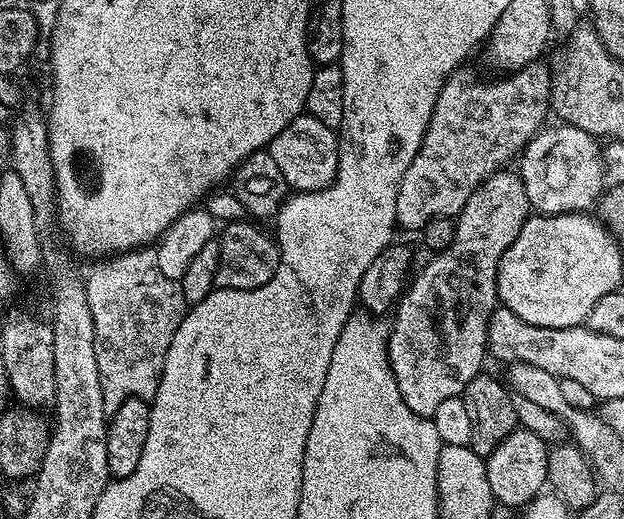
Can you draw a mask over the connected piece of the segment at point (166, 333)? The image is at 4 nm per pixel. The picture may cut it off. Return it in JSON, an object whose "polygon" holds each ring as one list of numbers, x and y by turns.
{"polygon":[[153,246,121,251,118,255,102,257,90,272,85,272,88,309,92,309,92,325,96,325,96,369,100,369,100,389,104,393,104,409,112,413,129,399,154,398,164,369,164,357,172,337,185,317,188,304,182,284,177,278,160,273,158,252]]}

